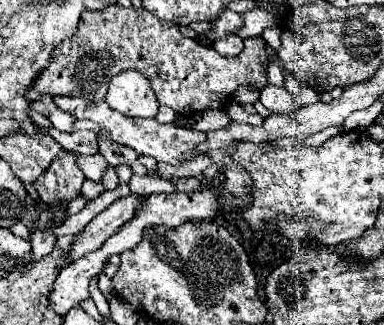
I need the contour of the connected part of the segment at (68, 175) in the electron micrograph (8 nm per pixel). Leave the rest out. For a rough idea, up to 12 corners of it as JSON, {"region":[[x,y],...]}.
{"region":[[65,151],[37,179],[39,199],[75,199],[85,175]]}

